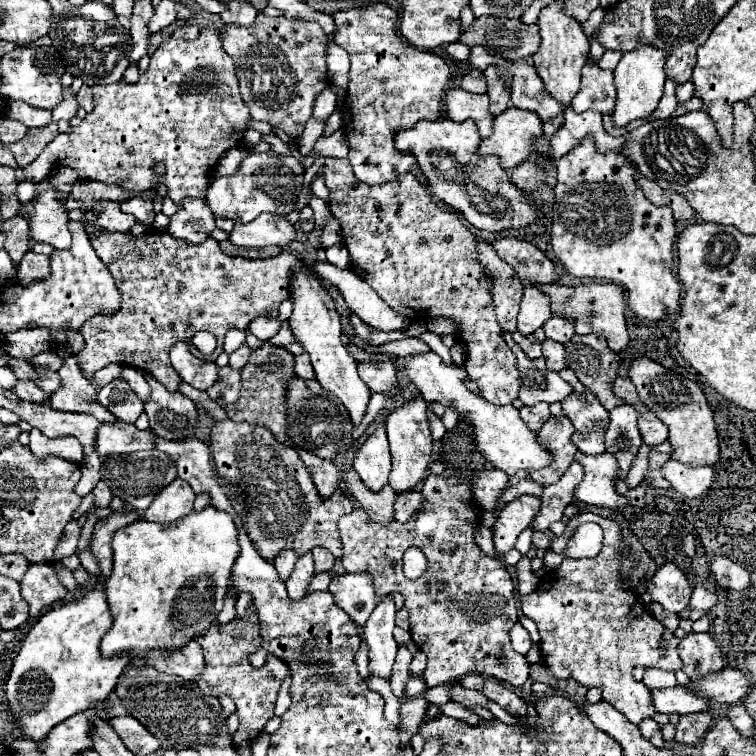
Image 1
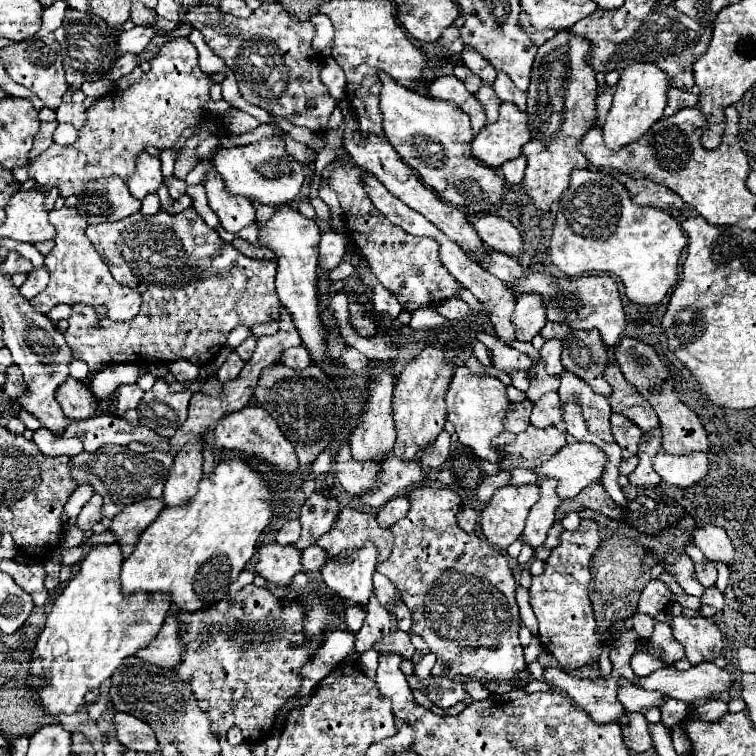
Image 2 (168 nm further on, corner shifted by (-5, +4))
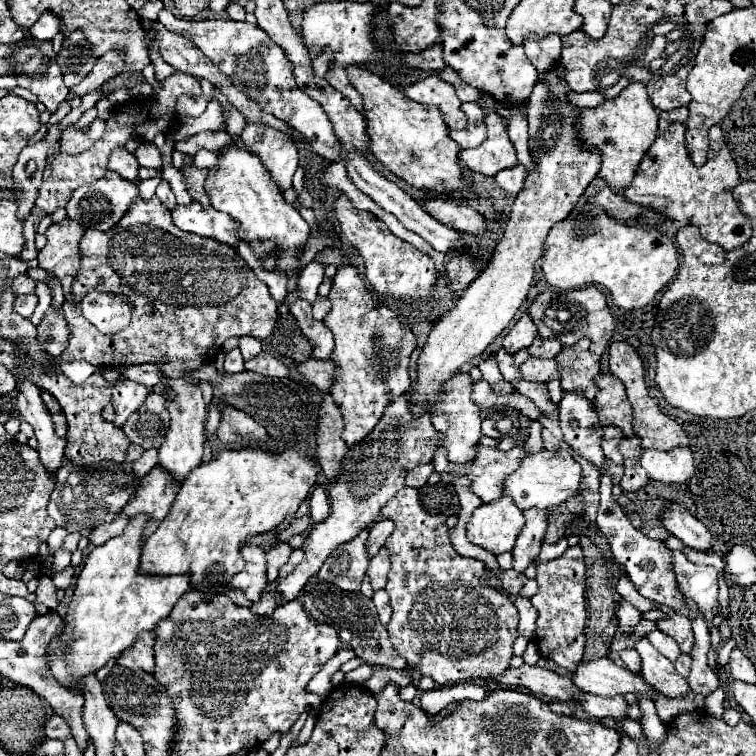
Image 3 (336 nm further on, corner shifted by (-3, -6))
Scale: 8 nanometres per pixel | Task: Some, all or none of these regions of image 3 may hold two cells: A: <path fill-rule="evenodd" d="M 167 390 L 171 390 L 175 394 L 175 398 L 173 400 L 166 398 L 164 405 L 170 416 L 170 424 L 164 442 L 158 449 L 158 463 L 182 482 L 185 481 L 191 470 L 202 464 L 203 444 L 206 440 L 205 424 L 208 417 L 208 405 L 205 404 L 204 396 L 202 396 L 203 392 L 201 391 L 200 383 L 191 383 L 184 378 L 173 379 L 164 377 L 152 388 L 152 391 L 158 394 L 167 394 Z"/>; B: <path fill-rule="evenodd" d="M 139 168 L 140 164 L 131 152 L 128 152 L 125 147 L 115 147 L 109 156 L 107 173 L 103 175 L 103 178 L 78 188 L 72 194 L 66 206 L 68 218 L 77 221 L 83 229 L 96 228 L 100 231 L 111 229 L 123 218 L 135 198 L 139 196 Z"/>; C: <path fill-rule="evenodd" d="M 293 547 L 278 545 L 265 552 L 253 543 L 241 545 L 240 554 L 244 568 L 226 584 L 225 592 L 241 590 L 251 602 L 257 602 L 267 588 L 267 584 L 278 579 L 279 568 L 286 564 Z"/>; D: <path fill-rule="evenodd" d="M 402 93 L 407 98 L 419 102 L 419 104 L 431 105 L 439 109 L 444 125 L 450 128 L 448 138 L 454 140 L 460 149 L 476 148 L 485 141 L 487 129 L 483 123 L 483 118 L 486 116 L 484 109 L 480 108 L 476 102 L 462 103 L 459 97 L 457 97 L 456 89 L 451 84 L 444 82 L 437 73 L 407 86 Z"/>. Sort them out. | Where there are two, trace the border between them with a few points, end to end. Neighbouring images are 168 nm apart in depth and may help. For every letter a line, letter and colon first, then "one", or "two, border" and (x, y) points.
A: one
B: two, border (107, 171), (113, 170), (130, 181), (137, 183)
C: two, border (266, 552), (265, 577), (268, 583)
D: two, border (462, 103), (459, 109), (466, 118), (465, 125), (462, 129), (450, 131)

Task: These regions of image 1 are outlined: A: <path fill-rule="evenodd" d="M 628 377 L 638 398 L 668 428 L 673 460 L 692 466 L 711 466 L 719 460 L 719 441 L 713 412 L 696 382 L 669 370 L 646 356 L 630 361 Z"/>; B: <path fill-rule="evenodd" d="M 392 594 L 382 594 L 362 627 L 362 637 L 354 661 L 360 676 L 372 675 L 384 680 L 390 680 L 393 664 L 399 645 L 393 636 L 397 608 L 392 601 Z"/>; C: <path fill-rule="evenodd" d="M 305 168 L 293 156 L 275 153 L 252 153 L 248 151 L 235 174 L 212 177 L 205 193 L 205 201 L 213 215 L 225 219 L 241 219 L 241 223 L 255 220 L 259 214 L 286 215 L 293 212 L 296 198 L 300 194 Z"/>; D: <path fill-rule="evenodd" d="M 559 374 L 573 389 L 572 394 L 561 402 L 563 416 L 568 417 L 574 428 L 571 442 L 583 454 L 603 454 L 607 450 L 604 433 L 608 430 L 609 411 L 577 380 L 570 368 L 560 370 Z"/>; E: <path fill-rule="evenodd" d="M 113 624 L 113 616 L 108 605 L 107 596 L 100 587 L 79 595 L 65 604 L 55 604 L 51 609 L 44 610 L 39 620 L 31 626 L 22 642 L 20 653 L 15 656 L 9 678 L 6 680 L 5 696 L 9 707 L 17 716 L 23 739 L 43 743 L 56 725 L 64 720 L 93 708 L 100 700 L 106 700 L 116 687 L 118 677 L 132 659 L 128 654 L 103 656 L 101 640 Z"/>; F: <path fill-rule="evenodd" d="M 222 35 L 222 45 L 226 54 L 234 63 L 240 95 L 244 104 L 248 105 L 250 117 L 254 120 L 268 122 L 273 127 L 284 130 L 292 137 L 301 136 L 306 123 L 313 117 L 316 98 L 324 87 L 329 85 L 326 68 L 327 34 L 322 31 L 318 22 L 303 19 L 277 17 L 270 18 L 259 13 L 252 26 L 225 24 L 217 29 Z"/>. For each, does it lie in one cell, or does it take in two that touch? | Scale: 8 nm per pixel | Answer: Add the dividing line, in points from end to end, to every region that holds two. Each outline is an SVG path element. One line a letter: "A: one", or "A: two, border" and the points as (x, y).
A: one
B: two, border (363, 638), (368, 649), (368, 671), (371, 674)
C: one
D: one
E: one
F: one

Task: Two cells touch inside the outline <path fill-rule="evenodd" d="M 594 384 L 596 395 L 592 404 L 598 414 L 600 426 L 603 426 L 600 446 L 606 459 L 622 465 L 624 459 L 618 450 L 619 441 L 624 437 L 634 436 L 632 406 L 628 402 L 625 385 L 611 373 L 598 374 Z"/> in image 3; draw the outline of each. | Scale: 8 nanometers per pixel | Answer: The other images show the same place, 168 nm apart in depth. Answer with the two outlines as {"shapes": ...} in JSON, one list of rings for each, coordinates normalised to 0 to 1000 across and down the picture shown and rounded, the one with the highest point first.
{"shapes":[[[[794,493],[787,499],[786,508],[788,522],[783,534],[791,548],[794,563],[816,563],[824,578],[836,579],[836,537],[831,532],[824,505],[808,493]]],[[[799,563],[798,578],[794,579],[794,590],[802,607],[807,607],[812,614],[823,615],[824,603],[819,599],[817,587],[823,582],[824,574],[816,563]]]]}

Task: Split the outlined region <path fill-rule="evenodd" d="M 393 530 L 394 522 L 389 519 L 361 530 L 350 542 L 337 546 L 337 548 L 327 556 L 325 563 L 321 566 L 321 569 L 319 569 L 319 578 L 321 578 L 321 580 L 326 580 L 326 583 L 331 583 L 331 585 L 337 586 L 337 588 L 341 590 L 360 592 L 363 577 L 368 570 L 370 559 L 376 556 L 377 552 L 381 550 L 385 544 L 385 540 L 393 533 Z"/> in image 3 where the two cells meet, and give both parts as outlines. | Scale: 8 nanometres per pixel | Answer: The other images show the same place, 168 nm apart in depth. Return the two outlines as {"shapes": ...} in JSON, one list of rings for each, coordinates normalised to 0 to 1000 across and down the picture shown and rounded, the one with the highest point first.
{"shapes":[[[[515,687],[500,690],[495,693],[495,696],[488,697],[488,706],[484,714],[484,730],[489,739],[497,735],[499,730],[504,728],[509,720],[509,714],[512,714],[512,710],[520,705],[520,701],[521,690]]],[[[488,698],[480,700],[463,717],[446,722],[422,753],[422,765],[451,780],[476,783],[489,745],[484,730],[487,706]]]]}

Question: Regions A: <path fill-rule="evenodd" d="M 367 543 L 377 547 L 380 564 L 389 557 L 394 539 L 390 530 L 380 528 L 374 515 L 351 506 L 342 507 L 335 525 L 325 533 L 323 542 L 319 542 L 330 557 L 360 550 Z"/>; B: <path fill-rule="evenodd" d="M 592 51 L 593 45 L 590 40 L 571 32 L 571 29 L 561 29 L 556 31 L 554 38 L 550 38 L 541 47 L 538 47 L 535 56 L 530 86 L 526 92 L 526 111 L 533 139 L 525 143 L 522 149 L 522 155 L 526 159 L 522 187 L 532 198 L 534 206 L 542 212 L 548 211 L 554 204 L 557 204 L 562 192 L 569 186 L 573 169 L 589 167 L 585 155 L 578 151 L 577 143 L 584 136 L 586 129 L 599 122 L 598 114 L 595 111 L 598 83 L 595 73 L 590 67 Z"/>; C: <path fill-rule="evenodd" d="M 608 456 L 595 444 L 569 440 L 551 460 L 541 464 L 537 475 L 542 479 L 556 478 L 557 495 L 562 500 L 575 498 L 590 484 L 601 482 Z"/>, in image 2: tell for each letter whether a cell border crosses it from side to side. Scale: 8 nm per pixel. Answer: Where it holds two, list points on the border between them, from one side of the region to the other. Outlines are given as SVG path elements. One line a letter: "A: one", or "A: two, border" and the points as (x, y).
A: one
B: one
C: one

